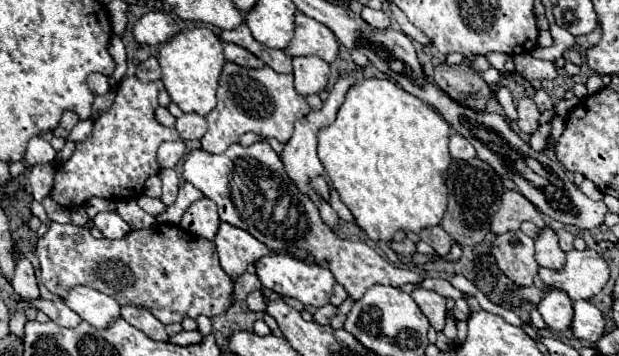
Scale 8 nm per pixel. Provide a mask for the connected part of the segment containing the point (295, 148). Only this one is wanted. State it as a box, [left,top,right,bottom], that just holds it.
[282,67,362,203]

